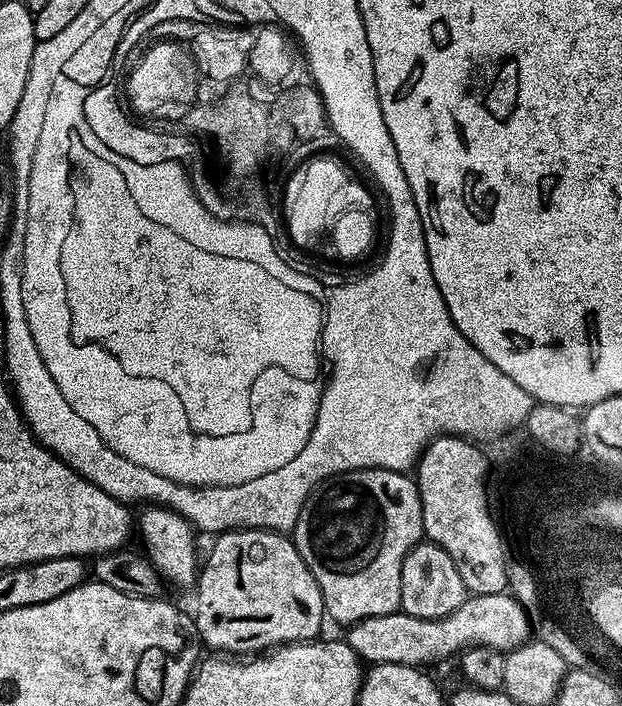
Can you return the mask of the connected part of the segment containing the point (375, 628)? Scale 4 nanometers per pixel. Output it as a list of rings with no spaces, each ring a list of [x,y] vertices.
[[[499,592],[478,596],[469,595],[448,616],[441,620],[414,618],[399,610],[374,618],[359,620],[347,629],[346,639],[361,661],[372,664],[411,664],[428,666],[439,660],[459,657],[465,648],[495,648],[496,651],[509,653],[520,647],[530,636],[529,613],[511,594]]]

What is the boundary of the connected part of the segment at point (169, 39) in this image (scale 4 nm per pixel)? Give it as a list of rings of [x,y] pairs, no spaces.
[[[164,32],[160,40],[144,40],[144,52],[139,53],[137,60],[140,61],[131,65],[126,76],[127,103],[131,108],[137,113],[149,110],[187,117],[196,100],[196,74],[198,76],[198,61],[192,55],[192,44],[188,44],[184,36]]]

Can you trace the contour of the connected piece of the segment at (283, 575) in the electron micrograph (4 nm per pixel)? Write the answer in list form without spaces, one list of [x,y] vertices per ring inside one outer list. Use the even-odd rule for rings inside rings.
[[[233,528],[230,532],[219,533],[215,537],[212,549],[208,552],[208,561],[203,561],[199,569],[194,585],[196,592],[196,612],[194,611],[194,623],[199,643],[204,644],[216,654],[263,654],[281,644],[298,644],[306,640],[317,639],[321,635],[320,627],[326,624],[324,611],[324,599],[318,582],[314,582],[314,574],[302,562],[302,554],[298,554],[296,543],[283,532],[271,532],[268,528]]]

